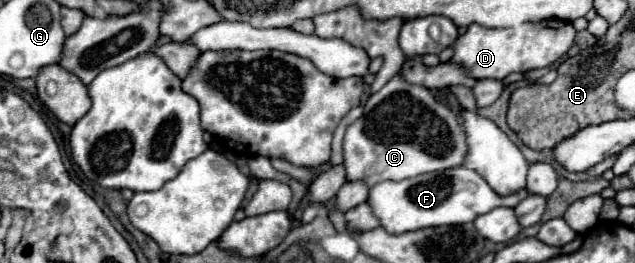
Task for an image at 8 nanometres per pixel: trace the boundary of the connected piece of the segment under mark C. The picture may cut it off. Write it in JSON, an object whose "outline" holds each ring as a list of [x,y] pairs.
{"outline":[[[396,75],[378,93],[372,93],[368,97],[364,105],[364,115],[356,119],[344,133],[342,153],[344,153],[342,165],[346,171],[346,181],[364,181],[368,187],[374,187],[376,183],[386,179],[400,181],[420,173],[460,167],[468,153],[468,145],[464,127],[458,123],[456,113],[446,103],[438,101],[430,89],[410,85],[400,75]]]}

